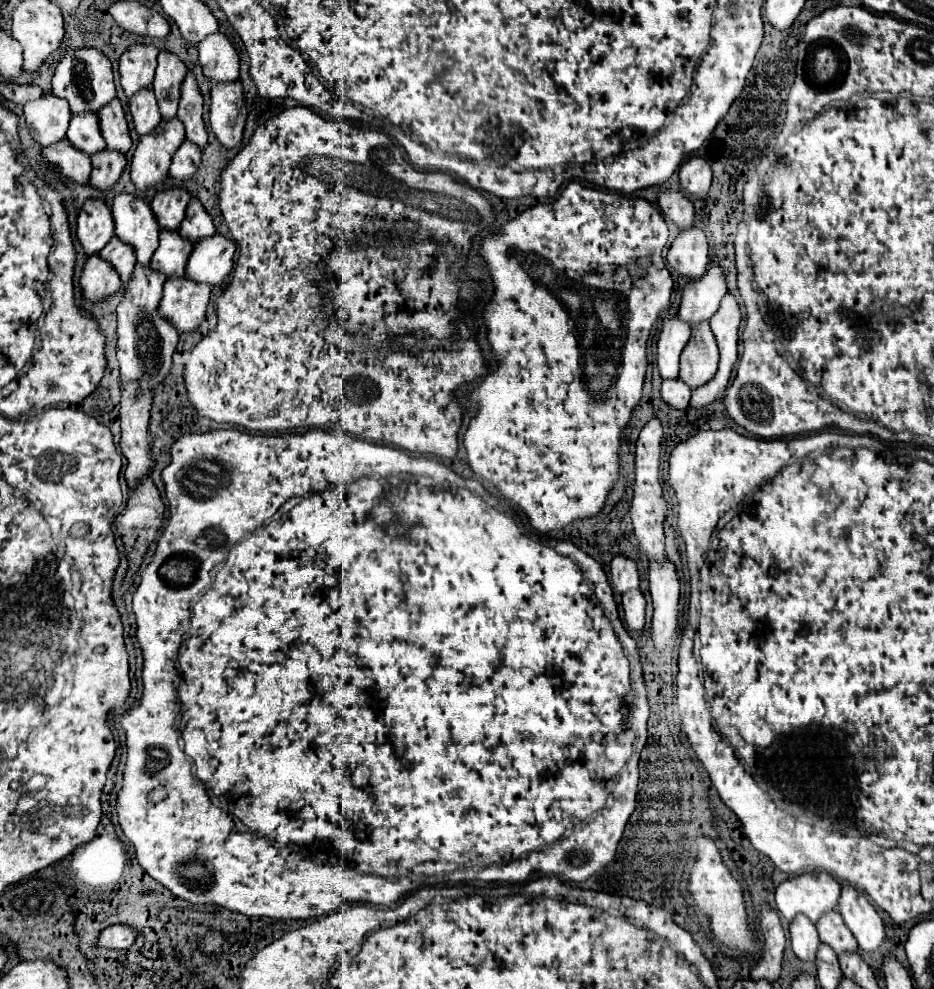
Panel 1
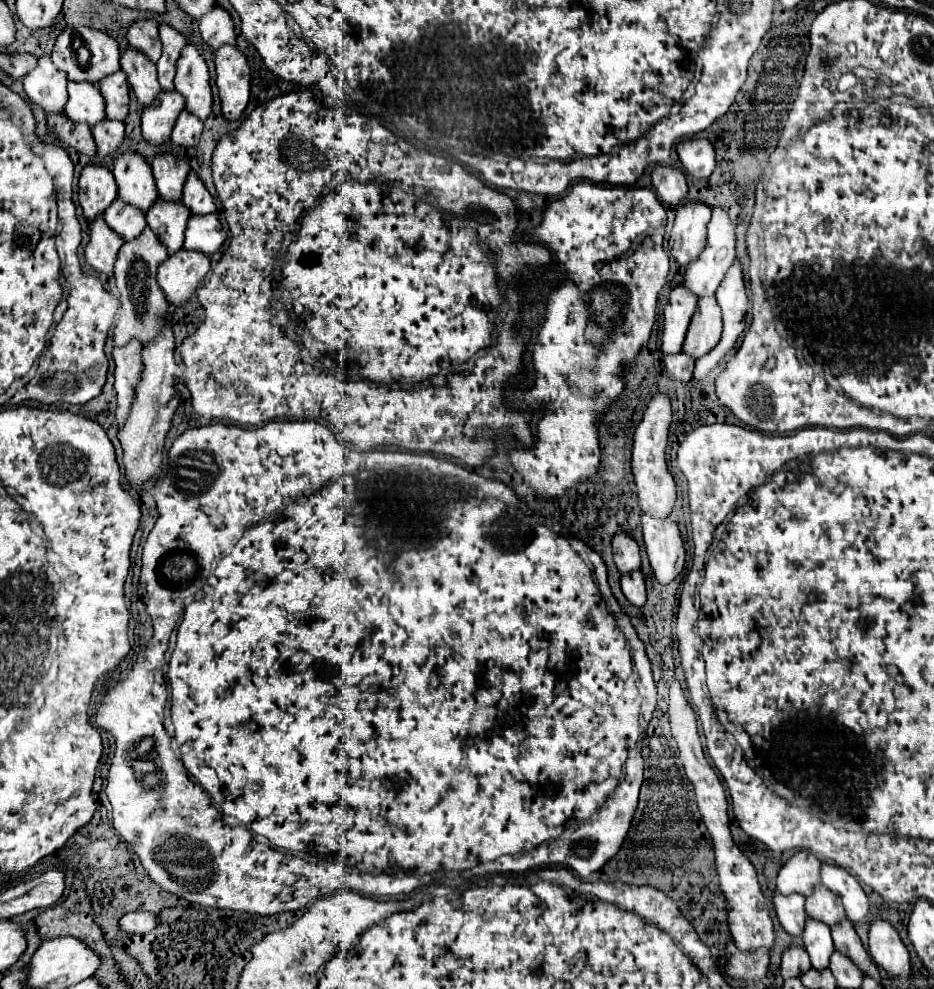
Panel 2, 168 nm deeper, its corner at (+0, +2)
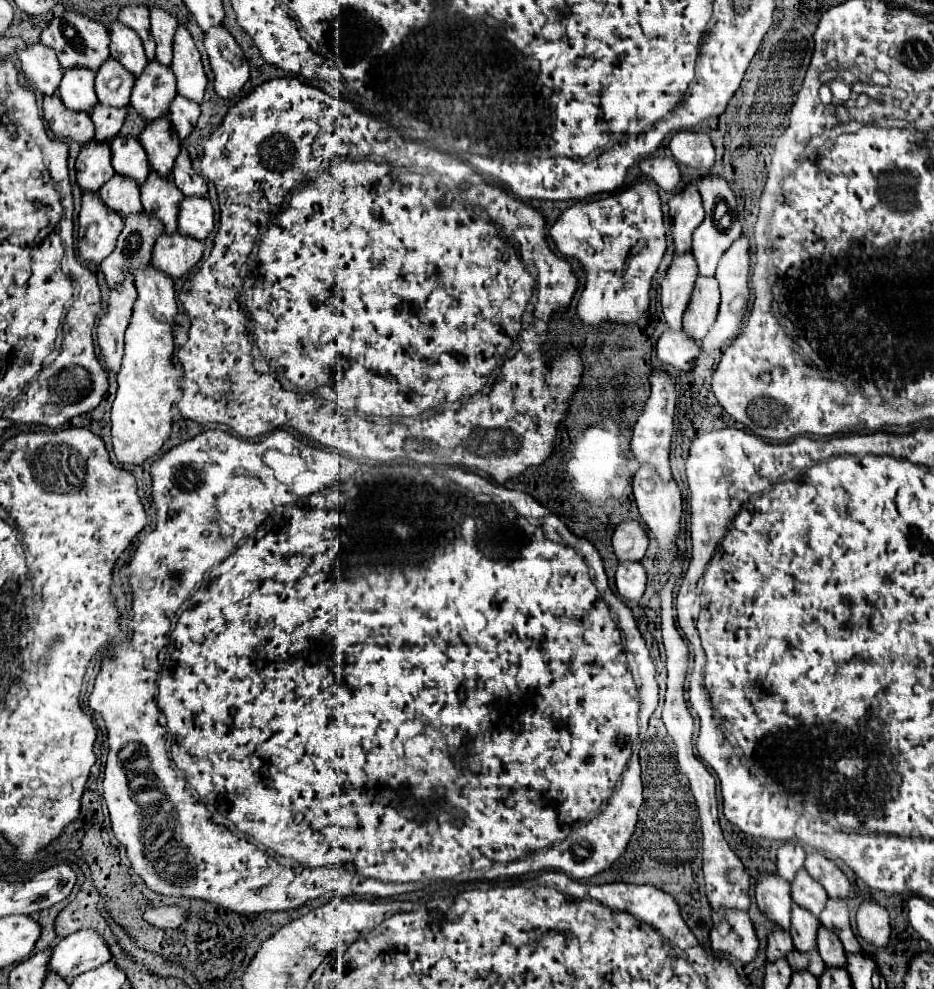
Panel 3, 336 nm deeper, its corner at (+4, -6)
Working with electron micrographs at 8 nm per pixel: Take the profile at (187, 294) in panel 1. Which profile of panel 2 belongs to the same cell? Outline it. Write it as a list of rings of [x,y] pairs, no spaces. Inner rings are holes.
[[[180,248],[158,264],[156,280],[164,290],[166,298],[176,306],[184,304],[186,298],[194,296],[200,282],[210,270],[210,258],[202,252]]]

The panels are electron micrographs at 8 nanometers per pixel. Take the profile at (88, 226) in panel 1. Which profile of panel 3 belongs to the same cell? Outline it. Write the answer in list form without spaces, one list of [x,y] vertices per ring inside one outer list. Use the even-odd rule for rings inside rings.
[[[90,142],[82,146],[76,160],[76,180],[82,192],[98,192],[108,178],[114,176],[110,164],[110,146],[106,142]]]

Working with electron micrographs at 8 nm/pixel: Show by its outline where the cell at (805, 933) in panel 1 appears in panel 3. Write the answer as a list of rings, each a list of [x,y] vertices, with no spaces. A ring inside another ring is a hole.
[[[760,876],[756,882],[756,902],[762,914],[782,930],[790,930],[792,894],[790,884],[780,876]]]

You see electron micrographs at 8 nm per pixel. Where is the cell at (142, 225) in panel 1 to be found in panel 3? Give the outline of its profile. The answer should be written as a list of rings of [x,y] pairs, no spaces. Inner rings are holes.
[[[118,134],[110,142],[110,150],[112,150],[112,166],[116,174],[124,178],[132,178],[138,186],[142,186],[144,180],[148,178],[150,166],[148,166],[144,148],[140,146],[140,140]]]

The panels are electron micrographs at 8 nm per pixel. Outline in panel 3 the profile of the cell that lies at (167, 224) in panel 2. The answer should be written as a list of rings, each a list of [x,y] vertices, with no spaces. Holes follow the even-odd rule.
[[[148,174],[148,180],[144,182],[144,188],[140,190],[142,206],[146,214],[152,214],[158,218],[166,234],[178,232],[178,212],[180,202],[184,200],[184,194],[174,186],[170,178],[160,178],[158,174]]]

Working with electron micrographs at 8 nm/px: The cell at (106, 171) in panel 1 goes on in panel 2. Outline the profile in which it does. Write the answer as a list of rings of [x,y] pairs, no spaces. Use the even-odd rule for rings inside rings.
[[[104,118],[100,120],[94,128],[92,134],[96,138],[96,146],[98,146],[98,156],[112,156],[112,152],[120,146],[120,142],[124,140],[124,122],[120,120],[110,120]]]

